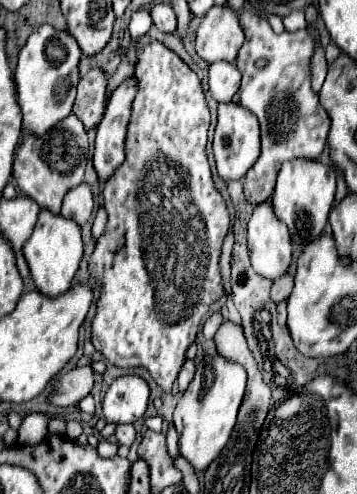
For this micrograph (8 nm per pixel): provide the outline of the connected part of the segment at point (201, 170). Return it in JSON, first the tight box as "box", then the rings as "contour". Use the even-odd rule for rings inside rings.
{"box":[89,41,229,391],"contour":[[[151,41],[147,47],[143,47],[139,51],[133,77],[137,79],[137,95],[133,99],[133,107],[131,107],[133,113],[131,113],[131,121],[127,127],[125,161],[121,163],[121,167],[115,171],[115,175],[103,187],[103,209],[107,211],[109,221],[107,221],[107,229],[105,229],[103,237],[97,241],[95,251],[89,259],[89,275],[101,285],[101,295],[97,299],[97,311],[95,311],[95,319],[91,325],[91,341],[93,341],[95,349],[105,357],[105,361],[109,361],[111,365],[115,365],[115,367],[145,367],[163,391],[171,391],[181,367],[187,361],[187,349],[195,343],[203,315],[209,311],[211,303],[217,301],[225,293],[223,285],[221,285],[219,255],[221,255],[223,239],[229,231],[229,211],[227,211],[227,205],[225,205],[221,193],[213,185],[211,169],[207,163],[205,145],[207,145],[207,129],[209,129],[209,107],[205,101],[199,77],[189,69],[187,63],[183,63],[171,49],[167,49],[159,41]],[[153,161],[161,161],[161,165],[157,169],[151,169]]]}

